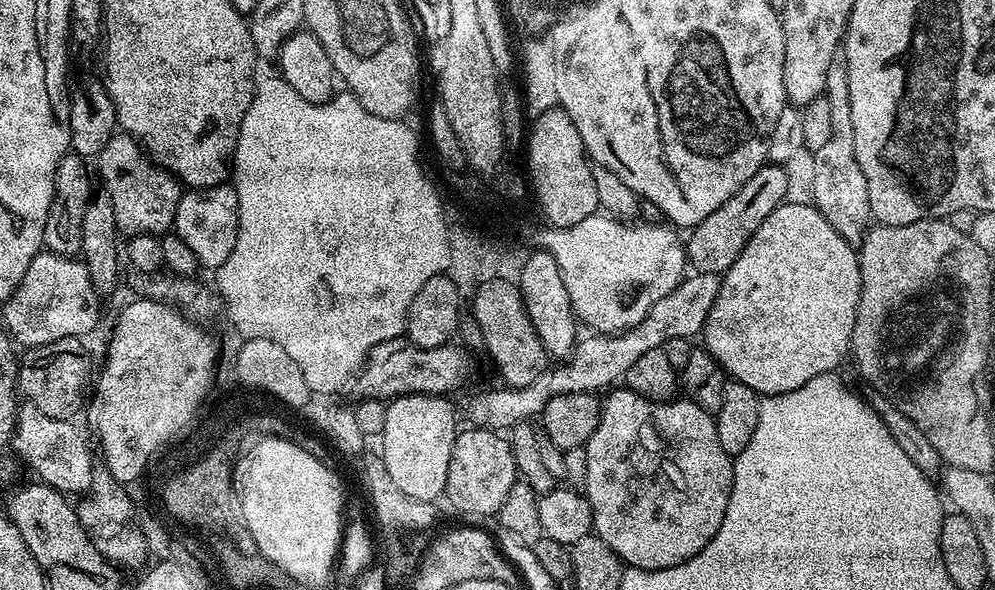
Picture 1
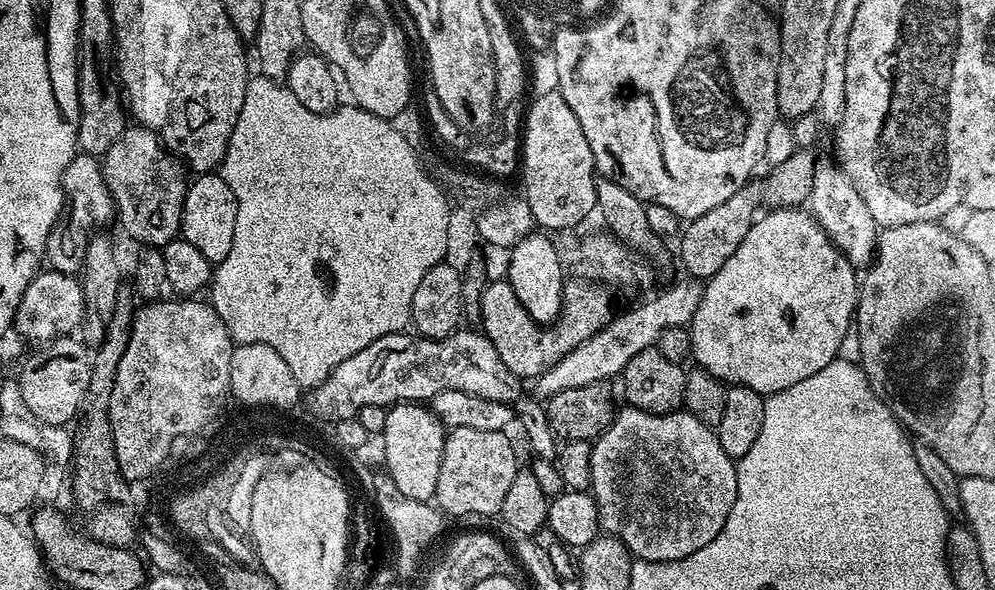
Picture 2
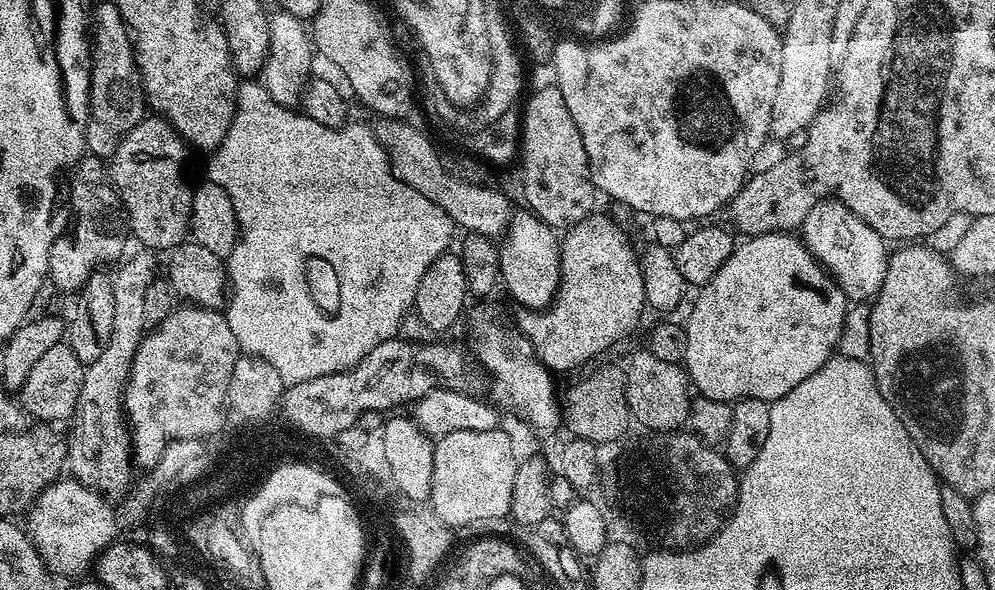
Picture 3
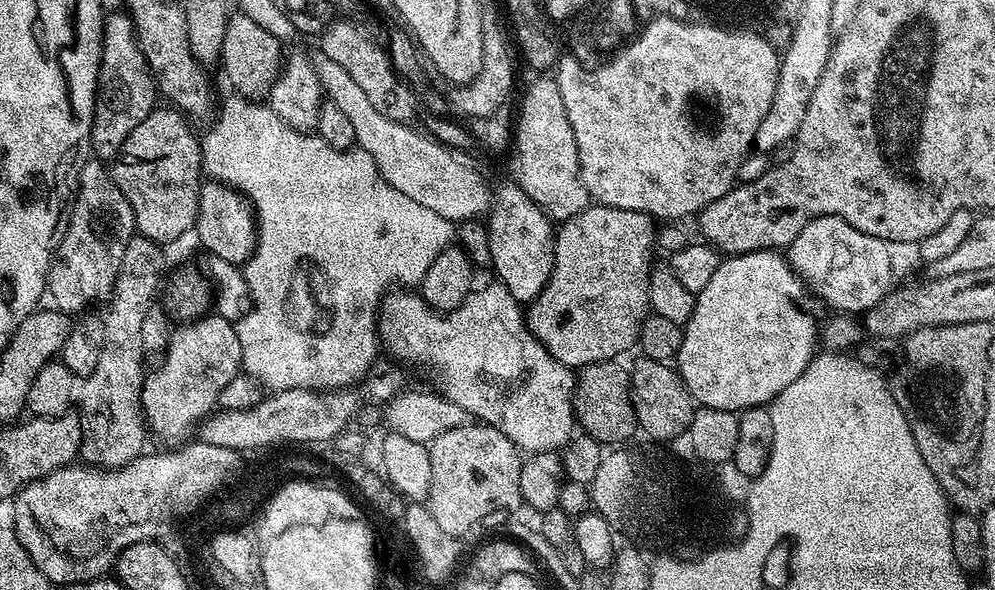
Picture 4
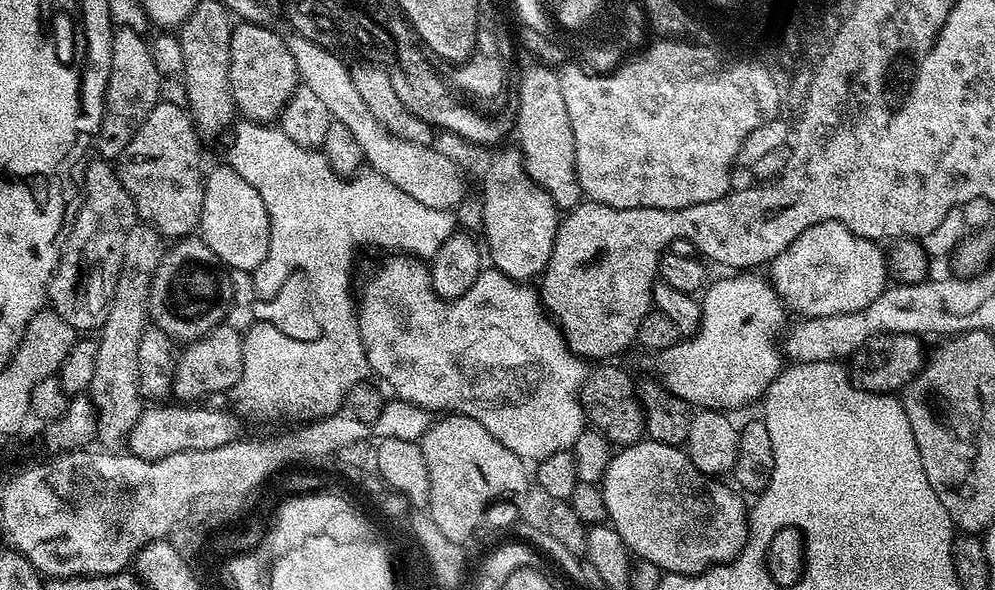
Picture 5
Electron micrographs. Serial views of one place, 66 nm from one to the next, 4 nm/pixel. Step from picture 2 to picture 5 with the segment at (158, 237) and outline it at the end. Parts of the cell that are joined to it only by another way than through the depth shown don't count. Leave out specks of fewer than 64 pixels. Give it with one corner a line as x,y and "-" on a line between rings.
159,103
146,114
146,122
138,126
134,138
118,161
118,171
126,194
136,207
137,217
143,223
154,226
165,238
188,238
199,229
202,198
204,197
204,176
200,172
200,143
202,137
196,130
192,117
184,104

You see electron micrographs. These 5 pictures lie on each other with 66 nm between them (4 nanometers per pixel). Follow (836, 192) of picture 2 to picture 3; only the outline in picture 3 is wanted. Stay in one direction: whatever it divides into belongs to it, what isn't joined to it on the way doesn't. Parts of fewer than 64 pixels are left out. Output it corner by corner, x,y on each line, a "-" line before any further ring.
829,198
815,204
804,219
802,239
813,258
824,265
824,271
835,280
849,301
867,301
879,292
888,269
889,245
843,202

